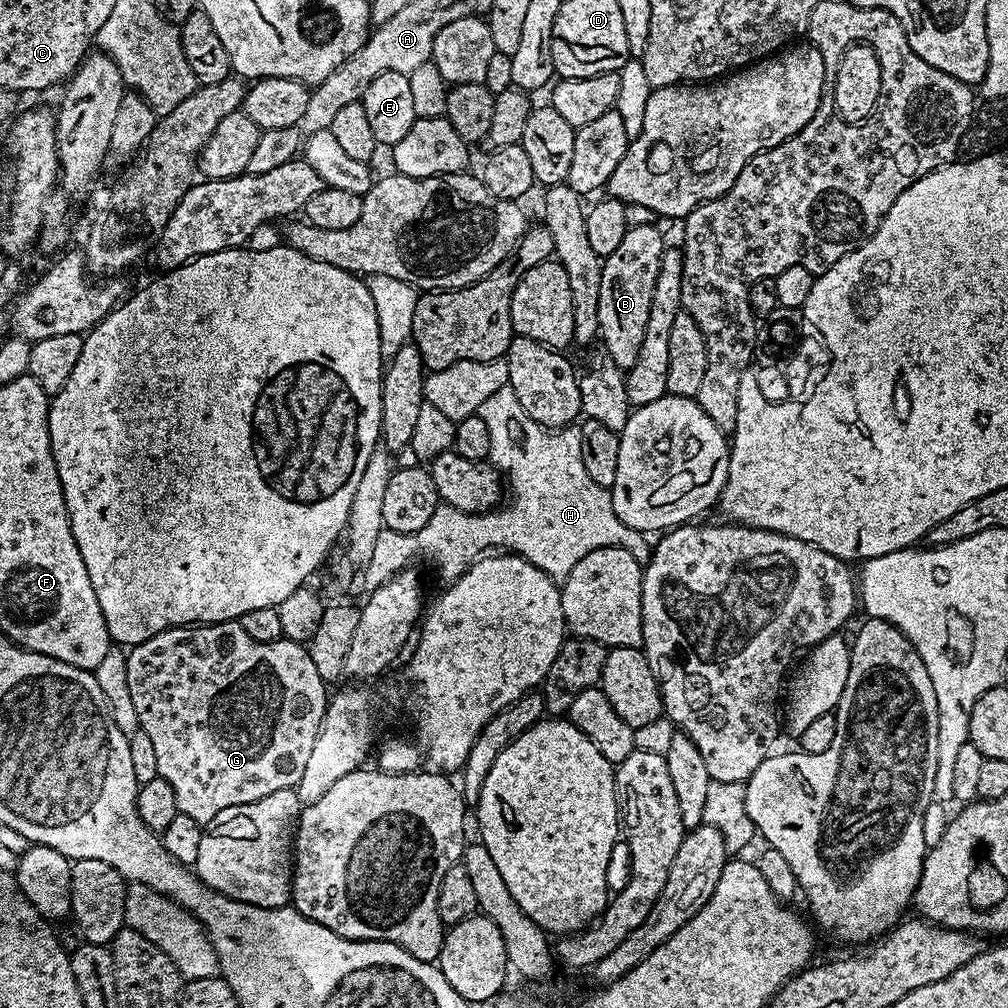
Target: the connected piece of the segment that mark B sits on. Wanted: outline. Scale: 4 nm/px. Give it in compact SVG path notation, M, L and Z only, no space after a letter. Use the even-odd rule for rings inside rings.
M633 223L622 238L618 250L603 261L602 282L598 290L598 340L603 351L614 358L621 370L627 370L638 362L638 350L642 350L642 338L646 338L646 322L654 310L652 295L660 280L660 259L664 256L664 240L652 224Z

